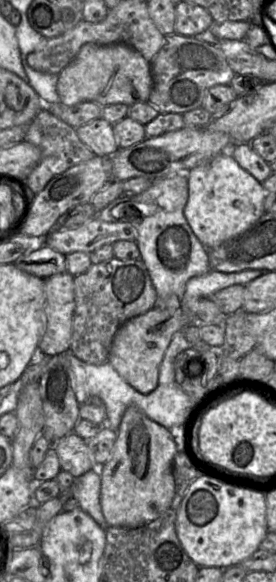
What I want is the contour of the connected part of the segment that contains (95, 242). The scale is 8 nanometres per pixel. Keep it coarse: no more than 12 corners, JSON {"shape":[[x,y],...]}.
{"shape":[[94,217],[77,228],[53,229],[44,245],[64,255],[136,241],[125,220]]}

